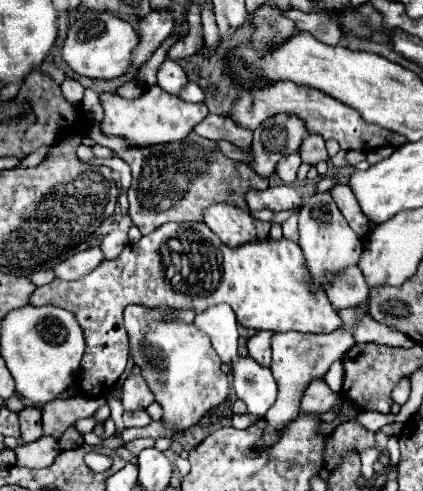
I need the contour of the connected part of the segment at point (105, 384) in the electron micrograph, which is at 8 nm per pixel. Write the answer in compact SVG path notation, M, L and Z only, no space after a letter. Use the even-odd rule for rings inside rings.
M164 224L164 228L158 228L158 232L152 232L150 236L142 236L140 242L128 244L124 252L116 260L106 260L102 268L96 268L94 272L74 280L66 282L56 278L54 282L46 286L38 286L36 292L30 298L32 306L60 306L76 316L84 330L86 338L86 352L80 362L80 376L78 376L78 386L82 394L88 396L100 396L108 392L120 374L126 368L128 362L128 350L126 350L126 332L122 324L122 310L128 304L142 304L142 306L172 306L176 310L188 310L194 308L196 312L202 312L202 308L210 308L216 304L226 302L238 322L246 328L252 330L270 330L270 332L288 332L288 330L298 330L298 332L334 332L342 328L342 318L338 312L332 308L330 300L326 294L312 292L310 290L310 272L306 268L304 254L296 242L290 242L286 238L282 240L254 240L250 244L238 246L238 248L226 248L214 232L206 224Z

